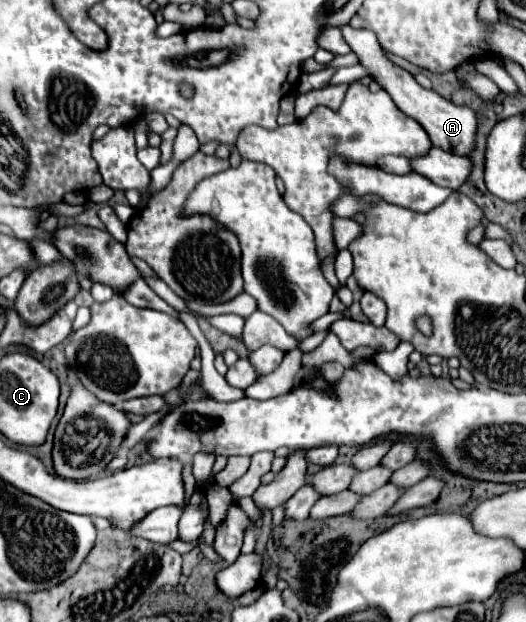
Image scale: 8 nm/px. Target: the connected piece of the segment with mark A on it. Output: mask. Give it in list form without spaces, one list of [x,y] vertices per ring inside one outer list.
[[[341,25],[341,33],[343,33],[343,39],[349,43],[351,51],[357,55],[359,65],[363,65],[369,71],[371,79],[375,83],[379,83],[379,87],[389,93],[393,103],[405,115],[413,117],[427,131],[433,147],[439,147],[449,153],[457,153],[457,155],[467,155],[473,149],[475,131],[477,131],[477,115],[469,107],[459,107],[453,101],[445,101],[435,91],[423,89],[409,71],[401,69],[399,65],[395,65],[391,59],[385,57],[383,49],[377,41],[377,35],[373,31],[353,29],[351,25]]]

